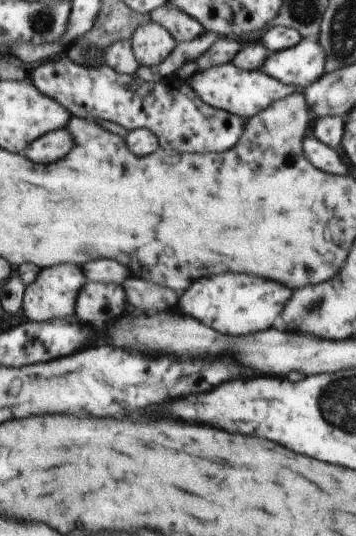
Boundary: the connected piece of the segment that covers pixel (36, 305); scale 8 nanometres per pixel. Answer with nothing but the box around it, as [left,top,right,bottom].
[20,265,87,321]

